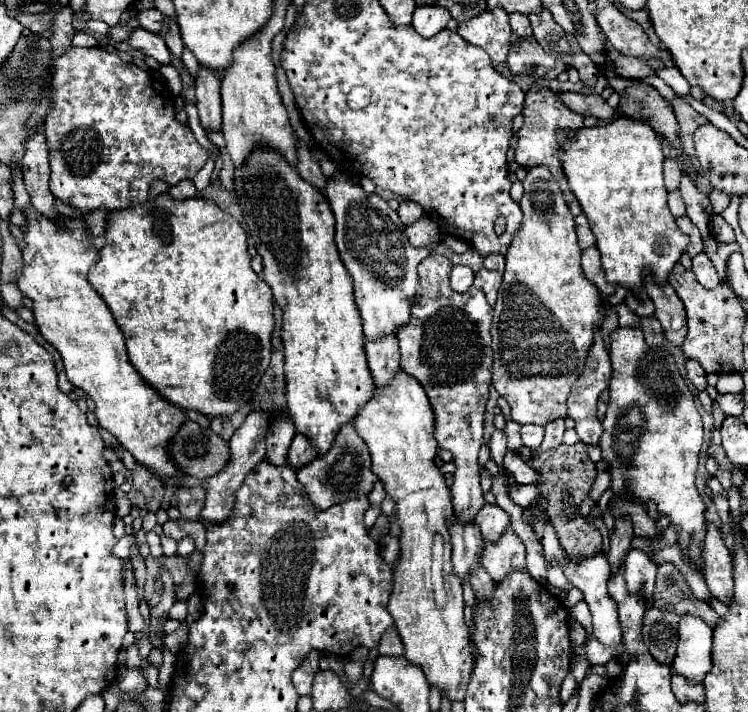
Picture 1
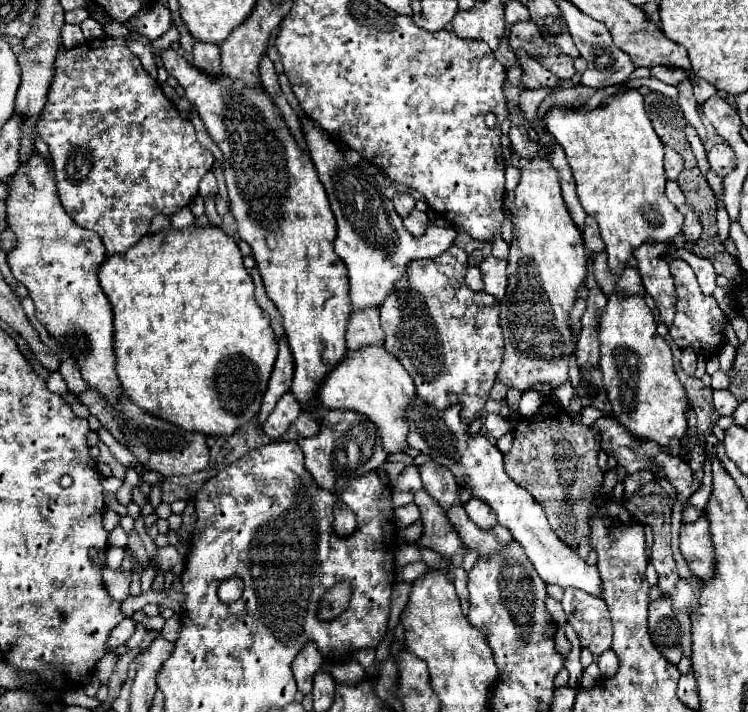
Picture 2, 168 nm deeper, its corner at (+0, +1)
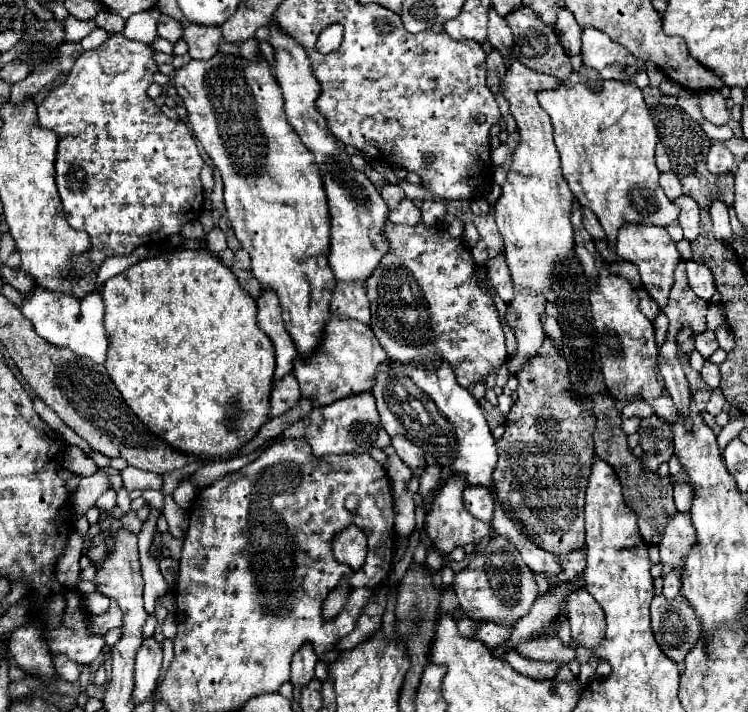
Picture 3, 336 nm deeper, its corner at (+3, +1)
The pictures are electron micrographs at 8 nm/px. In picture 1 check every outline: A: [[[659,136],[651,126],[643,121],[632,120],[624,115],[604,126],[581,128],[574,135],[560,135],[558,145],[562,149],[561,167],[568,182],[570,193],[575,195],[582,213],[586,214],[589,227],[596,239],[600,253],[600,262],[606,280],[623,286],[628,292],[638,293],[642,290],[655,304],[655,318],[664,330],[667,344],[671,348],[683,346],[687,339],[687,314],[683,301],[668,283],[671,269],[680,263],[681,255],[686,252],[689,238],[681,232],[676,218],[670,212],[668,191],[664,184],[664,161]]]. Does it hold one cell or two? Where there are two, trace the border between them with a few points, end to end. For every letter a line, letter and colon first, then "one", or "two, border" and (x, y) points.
A: two, border (667, 283), (660, 286), (648, 276), (644, 280), (644, 289)

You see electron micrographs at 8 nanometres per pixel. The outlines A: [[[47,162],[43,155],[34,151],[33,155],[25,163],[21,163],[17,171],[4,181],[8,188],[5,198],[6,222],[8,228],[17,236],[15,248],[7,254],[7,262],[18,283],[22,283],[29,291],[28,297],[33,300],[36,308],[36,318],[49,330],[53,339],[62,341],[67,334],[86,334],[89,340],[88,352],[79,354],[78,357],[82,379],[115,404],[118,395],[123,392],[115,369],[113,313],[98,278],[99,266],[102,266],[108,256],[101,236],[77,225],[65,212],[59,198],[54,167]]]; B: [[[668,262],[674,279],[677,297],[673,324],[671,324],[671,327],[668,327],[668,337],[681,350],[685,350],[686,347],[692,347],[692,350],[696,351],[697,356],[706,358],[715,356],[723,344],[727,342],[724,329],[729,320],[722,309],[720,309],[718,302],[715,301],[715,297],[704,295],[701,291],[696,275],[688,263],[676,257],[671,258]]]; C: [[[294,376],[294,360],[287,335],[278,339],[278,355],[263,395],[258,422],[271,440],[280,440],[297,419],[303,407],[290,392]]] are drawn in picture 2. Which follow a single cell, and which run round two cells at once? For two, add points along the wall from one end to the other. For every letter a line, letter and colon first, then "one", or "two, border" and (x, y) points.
A: one
B: one
C: two, border (289, 391), (274, 405), (261, 425)

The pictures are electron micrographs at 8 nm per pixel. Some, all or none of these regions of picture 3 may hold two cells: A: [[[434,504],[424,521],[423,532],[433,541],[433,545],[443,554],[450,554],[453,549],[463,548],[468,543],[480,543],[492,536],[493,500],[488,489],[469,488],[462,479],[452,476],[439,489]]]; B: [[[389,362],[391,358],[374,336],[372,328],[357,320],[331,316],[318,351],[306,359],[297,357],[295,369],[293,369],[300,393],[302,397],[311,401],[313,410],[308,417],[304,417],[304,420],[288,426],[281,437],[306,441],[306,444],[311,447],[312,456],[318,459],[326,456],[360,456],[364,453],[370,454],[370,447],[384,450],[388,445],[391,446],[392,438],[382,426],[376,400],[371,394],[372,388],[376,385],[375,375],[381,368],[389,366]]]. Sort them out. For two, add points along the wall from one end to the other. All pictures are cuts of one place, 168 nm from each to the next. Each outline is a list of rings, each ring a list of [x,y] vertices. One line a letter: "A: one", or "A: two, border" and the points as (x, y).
A: two, border (466, 487), (462, 492), (463, 506), (470, 514), (490, 524)
B: two, border (370, 392), (358, 392), (354, 395), (333, 400), (329, 404), (313, 408)

